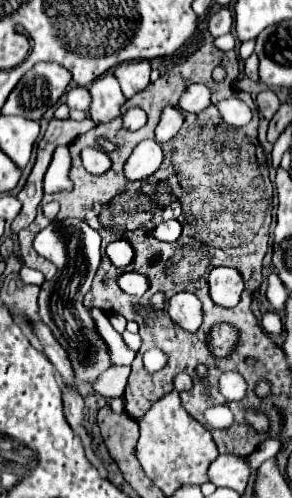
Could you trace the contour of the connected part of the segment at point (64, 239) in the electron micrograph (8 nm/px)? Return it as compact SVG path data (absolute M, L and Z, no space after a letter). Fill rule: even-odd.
M80 219L54 221L36 235L34 249L58 267L58 273L42 285L38 297L38 319L50 327L54 337L58 337L58 343L66 349L74 377L92 383L112 367L110 349L102 341L98 329L94 329L94 319L84 307L84 295L88 293L100 265L100 235Z

